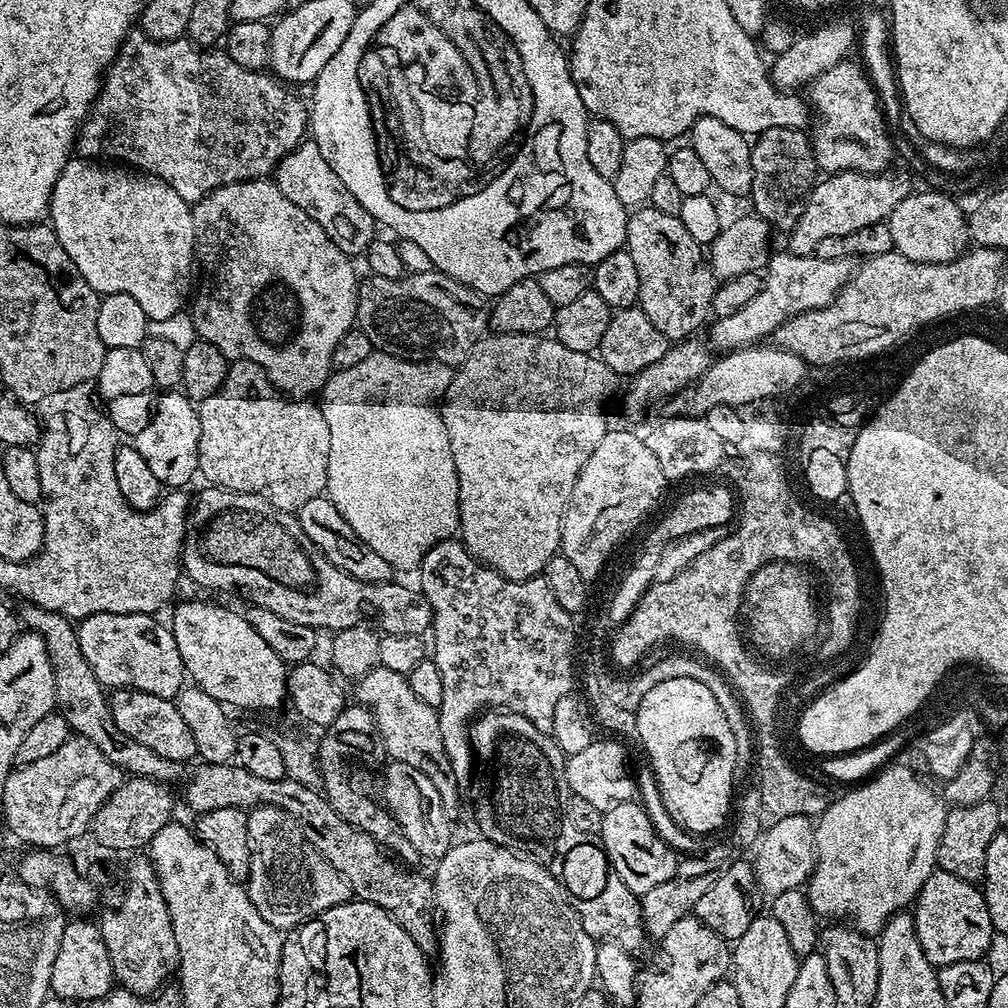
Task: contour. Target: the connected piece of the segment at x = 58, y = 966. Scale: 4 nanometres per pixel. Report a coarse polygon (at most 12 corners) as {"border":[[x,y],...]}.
{"border":[[99,923],[62,930],[51,995],[87,1002],[114,987]]}

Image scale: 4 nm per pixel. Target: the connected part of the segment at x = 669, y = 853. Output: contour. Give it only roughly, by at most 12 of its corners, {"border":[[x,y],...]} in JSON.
{"border":[[647,807],[604,813],[598,840],[632,892],[676,873]]}

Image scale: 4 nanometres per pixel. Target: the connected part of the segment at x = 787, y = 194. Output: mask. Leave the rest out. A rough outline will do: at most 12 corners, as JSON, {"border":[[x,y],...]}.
{"border":[[774,126],[752,145],[755,215],[802,218],[818,179],[809,133]]}

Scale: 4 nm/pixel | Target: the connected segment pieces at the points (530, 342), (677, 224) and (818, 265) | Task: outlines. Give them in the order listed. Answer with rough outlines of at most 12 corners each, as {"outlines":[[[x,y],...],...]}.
{"outlines":[[[485,335],[442,397],[459,539],[511,580],[560,552],[618,377]],[[629,215],[638,306],[670,342],[709,323],[718,283],[679,216]],[[781,250],[754,302],[719,317],[720,354],[759,345],[789,317],[830,303],[851,259]]]}

